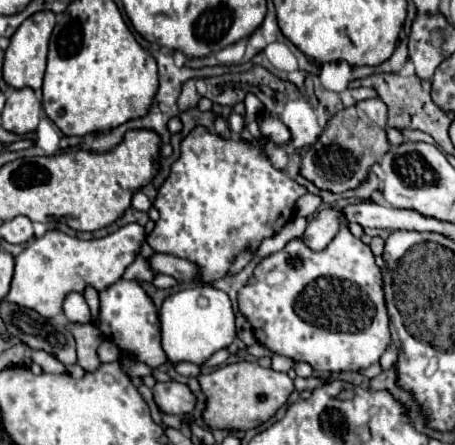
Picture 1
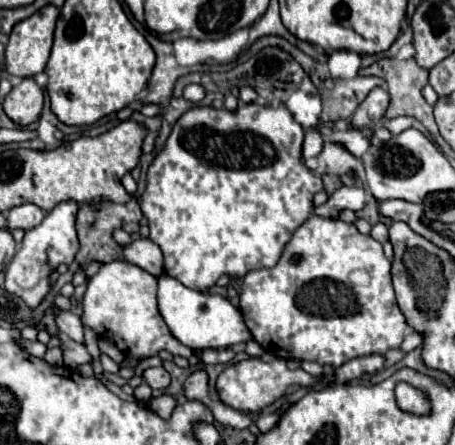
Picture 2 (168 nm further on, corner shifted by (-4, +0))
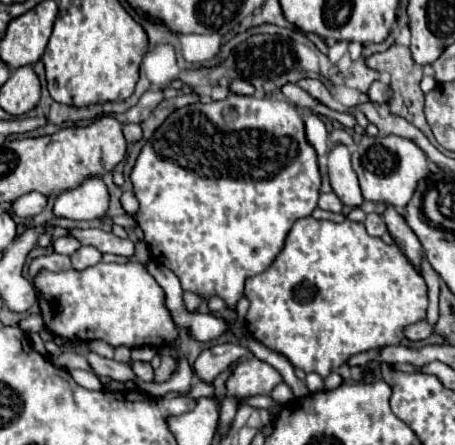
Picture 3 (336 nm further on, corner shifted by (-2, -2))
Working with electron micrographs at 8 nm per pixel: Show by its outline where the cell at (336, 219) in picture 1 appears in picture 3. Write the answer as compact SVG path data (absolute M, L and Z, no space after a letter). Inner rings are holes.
M335 145L329 149L327 167L329 167L331 187L335 195L341 199L341 203L349 207L359 207L363 203L363 195L357 183L357 175L351 167L351 153L347 145Z

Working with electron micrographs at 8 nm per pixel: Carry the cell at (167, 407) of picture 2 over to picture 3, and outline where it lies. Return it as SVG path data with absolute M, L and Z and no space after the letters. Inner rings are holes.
M199 379L199 381L195 381L195 385L193 385L189 395L191 397L213 397L215 395L215 387L213 387L213 383Z

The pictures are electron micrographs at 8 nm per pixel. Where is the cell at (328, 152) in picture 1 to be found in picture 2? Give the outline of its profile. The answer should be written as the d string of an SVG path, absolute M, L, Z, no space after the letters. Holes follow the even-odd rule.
M375 87L367 99L355 109L355 113L351 115L349 123L355 129L375 129L375 125L385 117L385 111L389 107L389 93Z

